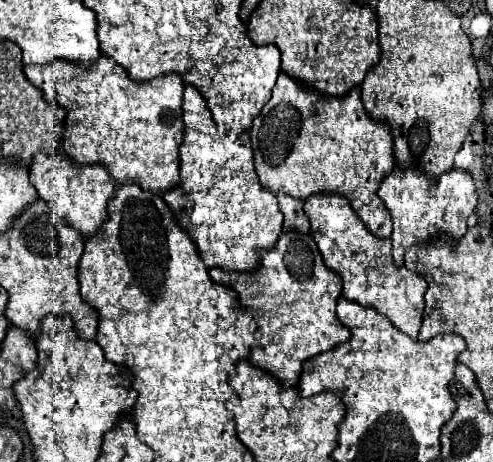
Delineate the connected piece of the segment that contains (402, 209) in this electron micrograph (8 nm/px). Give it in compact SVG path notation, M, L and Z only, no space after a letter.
M394 168L384 176L378 196L384 200L390 210L394 230L394 262L398 266L404 264L404 252L418 242L432 242L442 234L450 234L452 238L462 238L466 232L466 220L476 208L476 186L468 170L452 168L442 176L426 176L420 168Z

